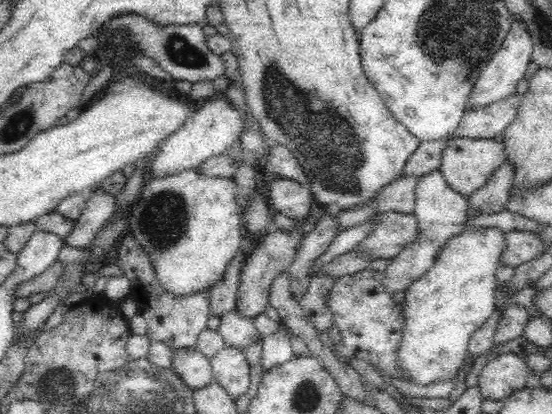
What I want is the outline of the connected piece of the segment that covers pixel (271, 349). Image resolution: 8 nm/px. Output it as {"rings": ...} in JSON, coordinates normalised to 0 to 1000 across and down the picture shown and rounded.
{"rings":[[[511,768],[500,780],[498,800],[478,812],[475,821],[476,855],[471,879],[478,884],[478,899],[486,889],[522,874],[529,860],[534,860],[525,833],[525,790]]]}

